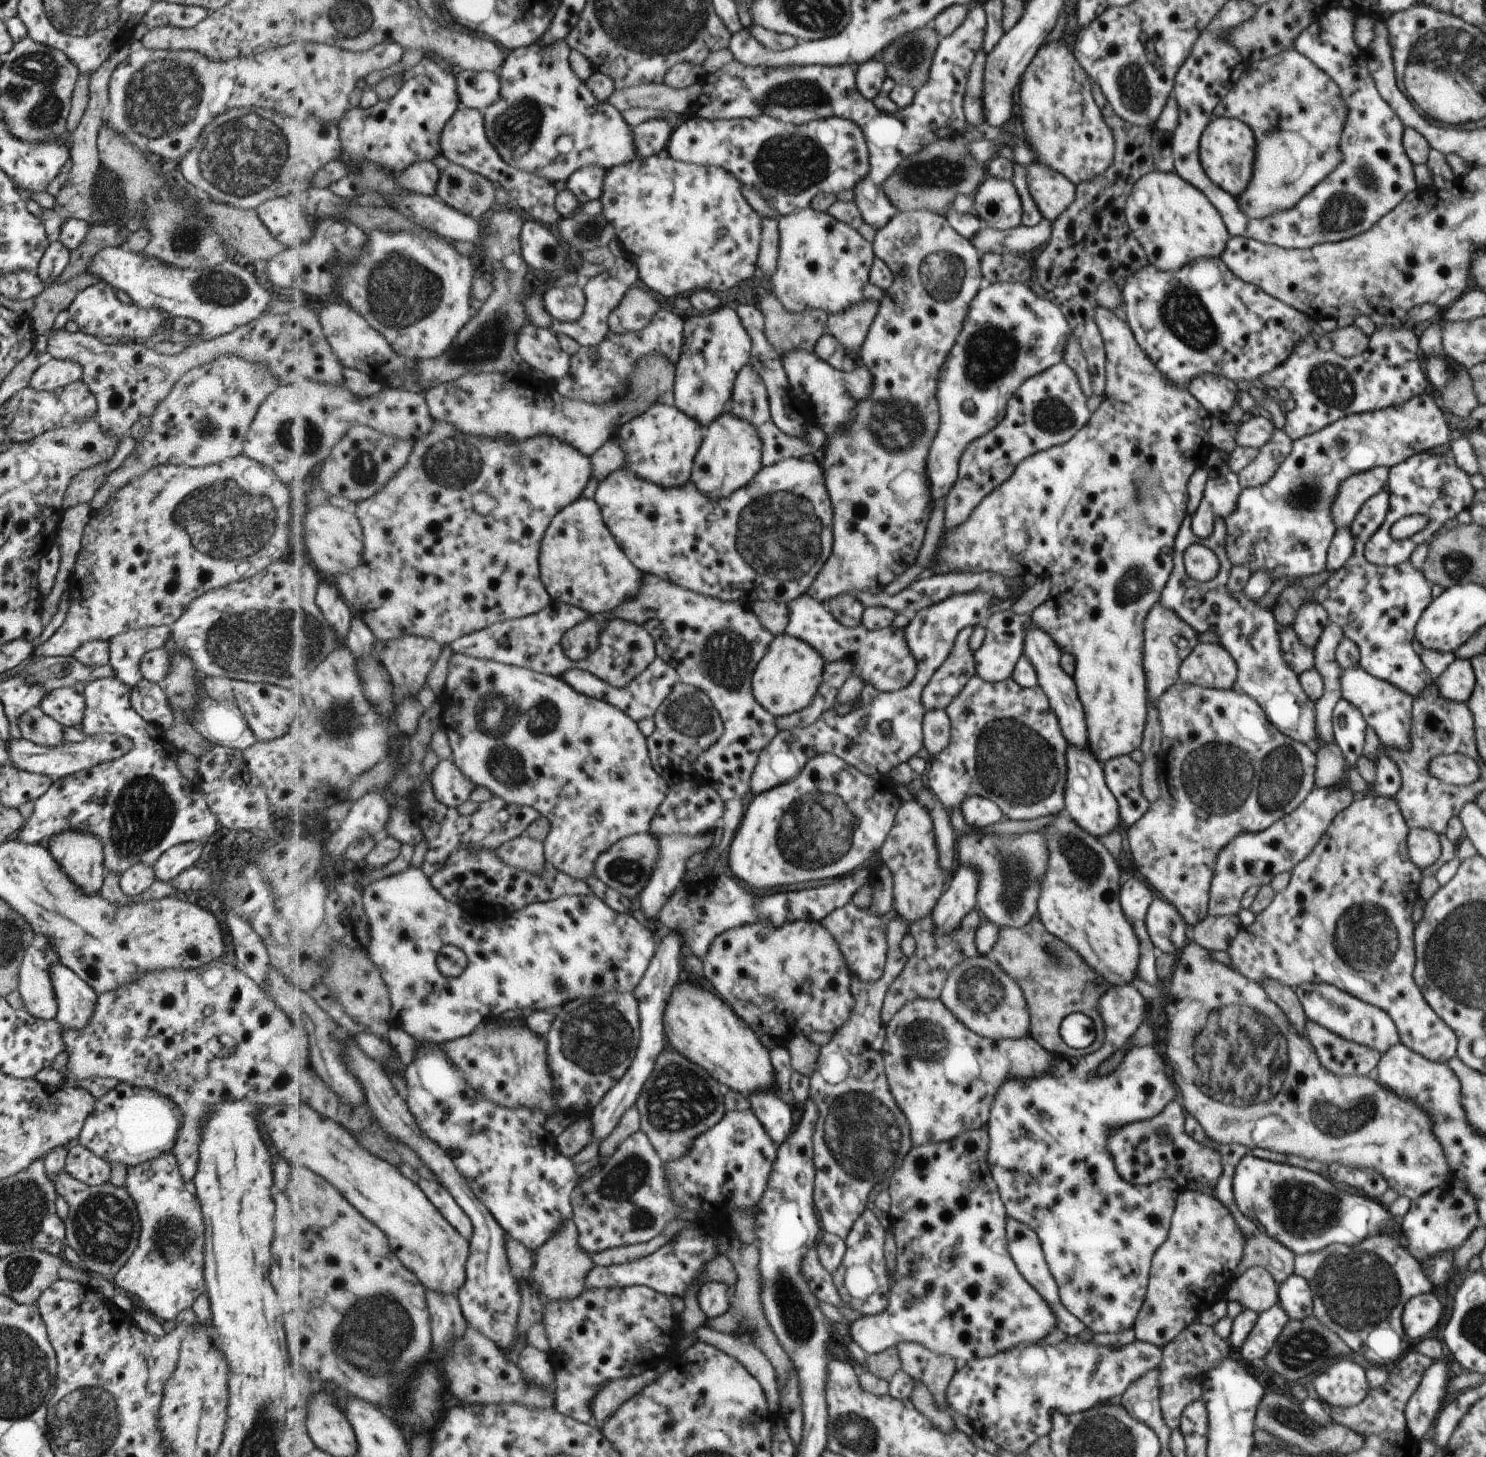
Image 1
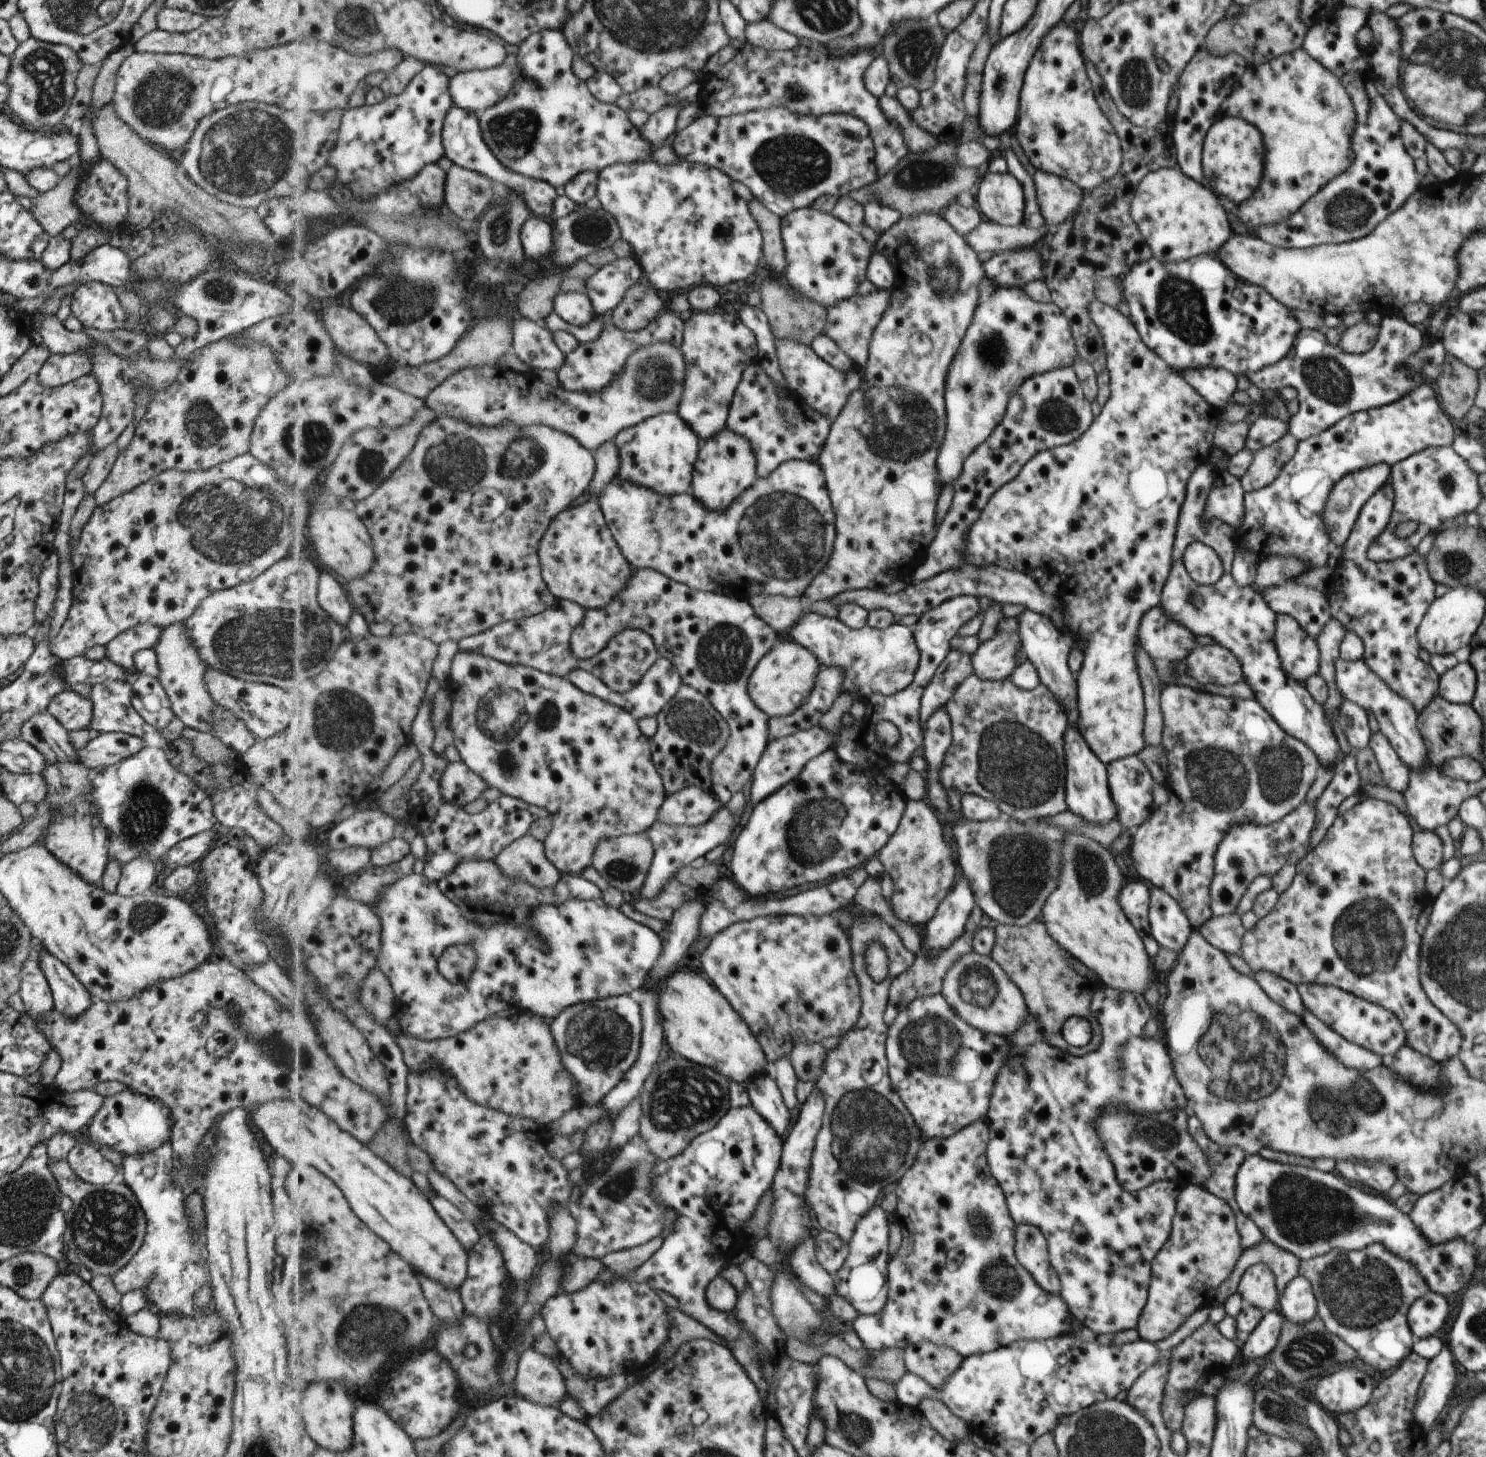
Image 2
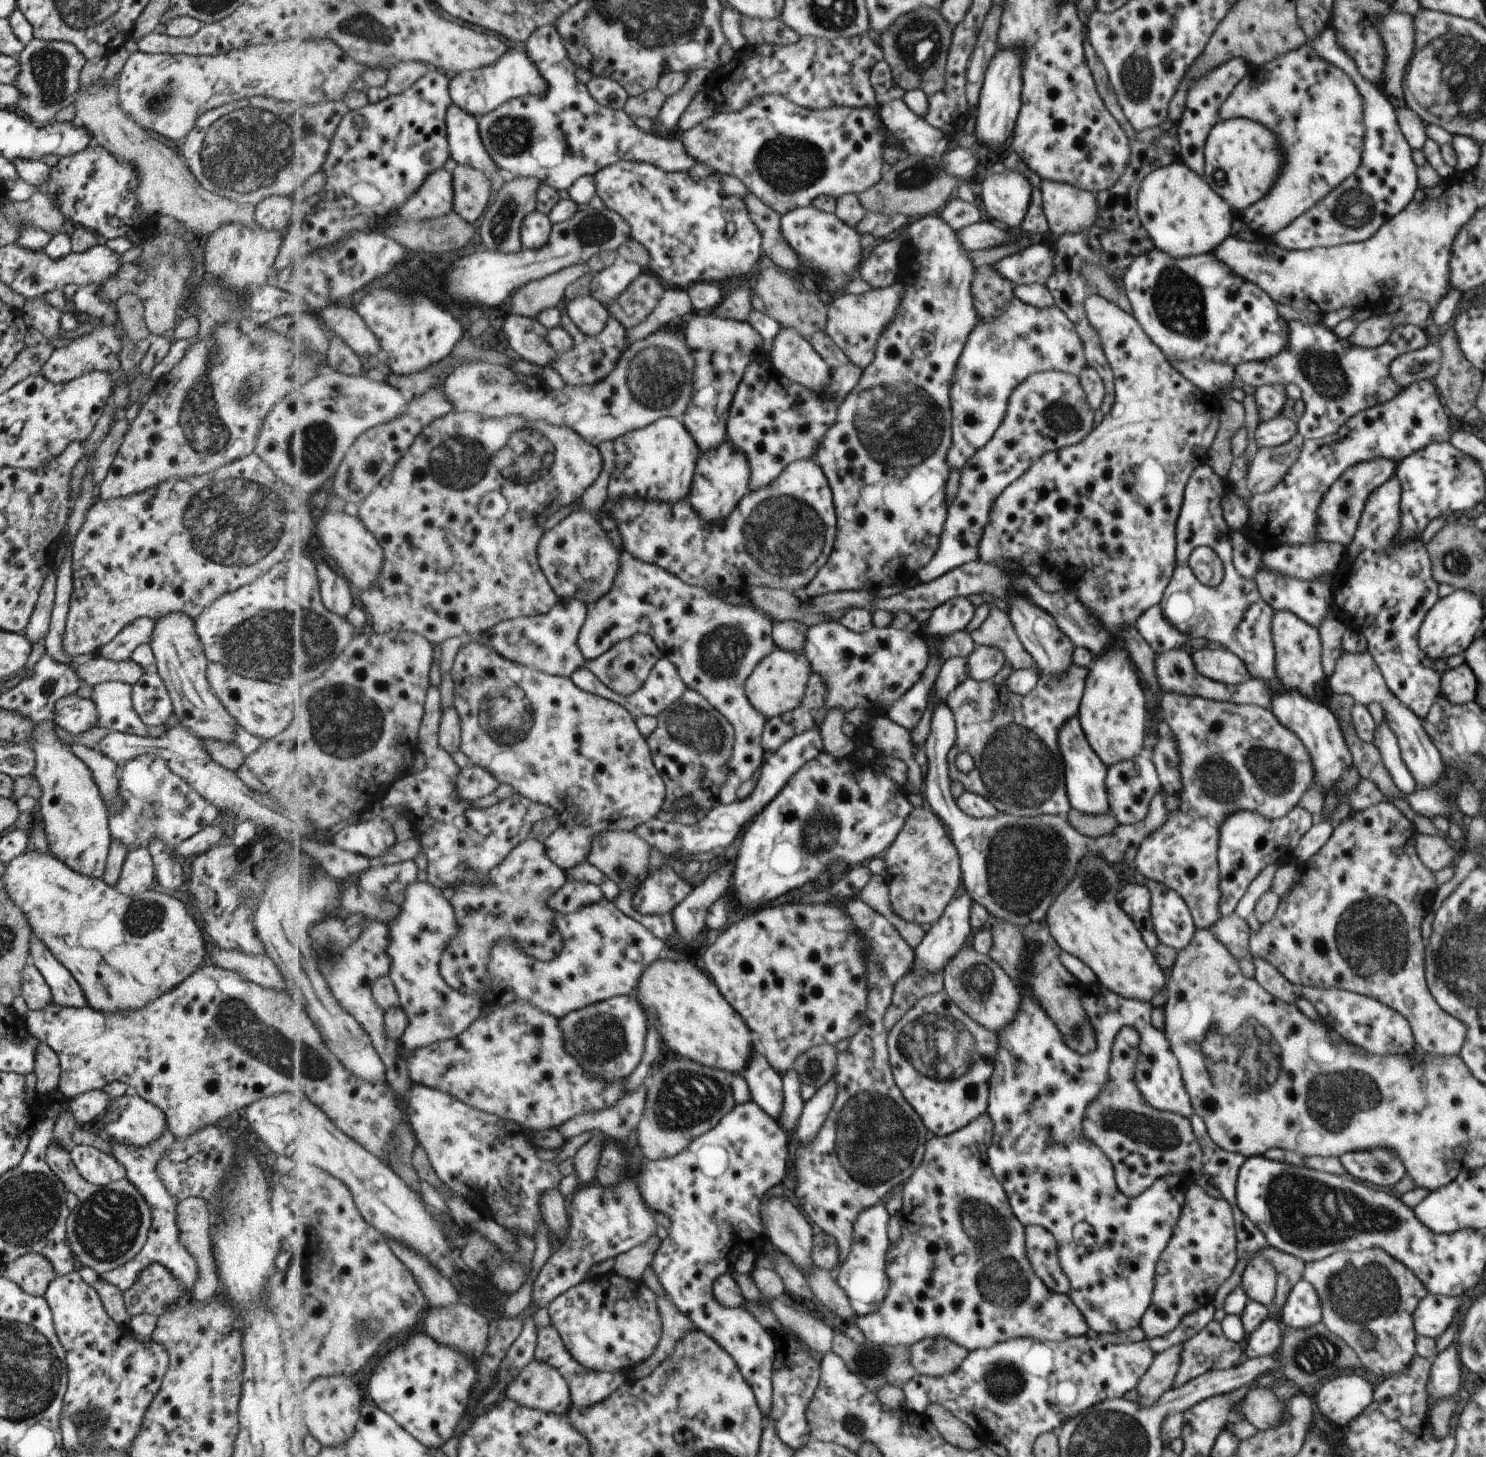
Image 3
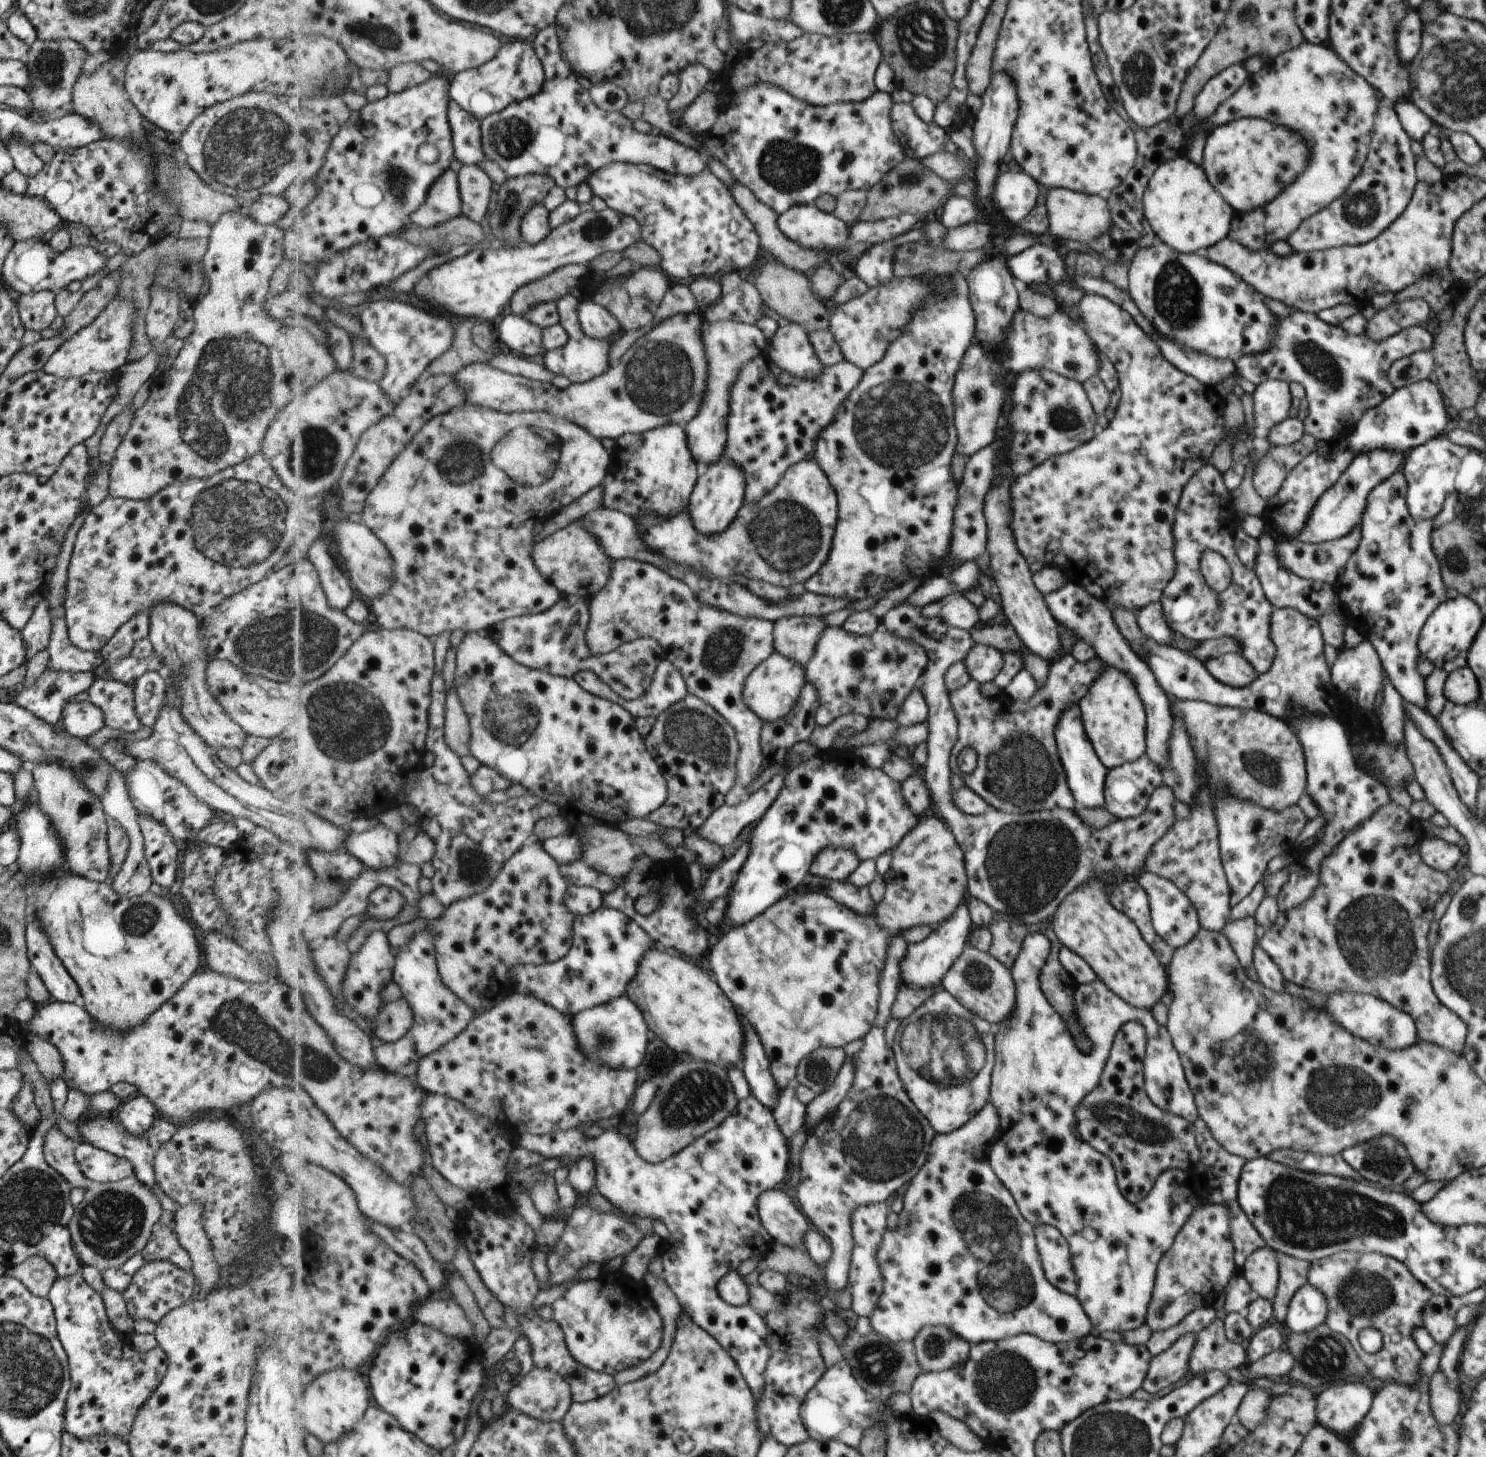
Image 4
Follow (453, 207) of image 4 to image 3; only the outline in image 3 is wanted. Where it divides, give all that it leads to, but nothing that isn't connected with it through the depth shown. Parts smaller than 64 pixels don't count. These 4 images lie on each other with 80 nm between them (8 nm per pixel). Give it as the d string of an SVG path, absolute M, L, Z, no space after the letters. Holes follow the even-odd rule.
M439 168L435 172L429 174L428 180L421 184L419 192L413 194L412 200L407 200L401 208L395 210L397 219L413 220L413 222L423 222L431 218L441 218L445 214L449 214L453 208L453 173L445 168Z

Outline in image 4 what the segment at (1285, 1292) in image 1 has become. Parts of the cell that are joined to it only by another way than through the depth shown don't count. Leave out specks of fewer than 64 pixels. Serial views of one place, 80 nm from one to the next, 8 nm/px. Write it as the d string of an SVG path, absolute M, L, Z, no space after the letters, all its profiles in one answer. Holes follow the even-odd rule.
M1308 1283L1299 1286L1291 1296L1283 1324L1291 1332L1310 1332L1328 1317L1328 1302L1319 1289Z

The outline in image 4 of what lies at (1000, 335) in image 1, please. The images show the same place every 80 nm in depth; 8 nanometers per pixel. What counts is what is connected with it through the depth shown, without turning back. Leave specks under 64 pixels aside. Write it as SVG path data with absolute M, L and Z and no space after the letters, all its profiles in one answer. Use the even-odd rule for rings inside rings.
M1018 307L1017 312L1013 314L1013 320L1007 330L1003 346L999 346L993 352L985 352L985 348L981 348L979 340L975 340L965 350L963 358L961 358L953 392L956 408L957 454L965 455L968 458L980 451L981 448L988 447L993 440L997 440L997 434L1001 432L1001 425L1005 421L1005 418L1001 416L1005 412L1005 398L1011 397L1011 388L1013 388L1013 384L1016 384L1017 376L1021 376L1021 372L1049 370L1064 378L1083 383L1089 379L1089 376L1097 373L1098 353L1088 334L1085 334L1085 331L1075 321L1065 316L1065 313L1056 311L1048 318L1041 318L1031 312L1023 312Z

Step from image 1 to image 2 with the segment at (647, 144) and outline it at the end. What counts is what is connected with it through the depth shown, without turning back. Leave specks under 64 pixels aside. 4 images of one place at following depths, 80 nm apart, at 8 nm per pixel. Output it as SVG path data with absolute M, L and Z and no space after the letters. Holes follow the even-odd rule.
M667 106L648 116L648 121L640 128L642 135L657 147L669 142L676 134L680 113L679 106Z

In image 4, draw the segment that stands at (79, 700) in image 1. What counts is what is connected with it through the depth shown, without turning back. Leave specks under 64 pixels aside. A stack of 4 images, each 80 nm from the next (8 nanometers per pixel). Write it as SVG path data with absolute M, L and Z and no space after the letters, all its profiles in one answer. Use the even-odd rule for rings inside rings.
M88 700L63 702L60 716L62 729L69 736L78 737L79 739L89 738L104 726L101 710Z

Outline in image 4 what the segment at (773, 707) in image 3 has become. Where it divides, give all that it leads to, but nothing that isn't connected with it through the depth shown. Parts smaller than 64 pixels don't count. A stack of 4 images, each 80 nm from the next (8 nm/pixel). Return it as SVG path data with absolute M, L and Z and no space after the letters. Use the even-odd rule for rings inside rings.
M775 652L745 682L745 702L762 720L775 723L793 711L807 683L807 672L803 664Z

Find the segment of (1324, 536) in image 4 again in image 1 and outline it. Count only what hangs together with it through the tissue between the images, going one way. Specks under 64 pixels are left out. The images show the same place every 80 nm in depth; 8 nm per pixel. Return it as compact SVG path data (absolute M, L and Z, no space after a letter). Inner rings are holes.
M1377 467L1349 476L1341 483L1341 496L1333 504L1333 521L1336 528L1350 528L1363 505L1381 492L1388 483L1388 469Z

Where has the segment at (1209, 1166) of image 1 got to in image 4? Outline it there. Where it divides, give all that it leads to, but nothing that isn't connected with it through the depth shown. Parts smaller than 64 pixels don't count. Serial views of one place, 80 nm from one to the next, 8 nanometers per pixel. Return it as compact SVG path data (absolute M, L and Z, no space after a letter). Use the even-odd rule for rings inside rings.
M1139 1022L1126 1023L1112 1044L1101 1084L1077 1104L1077 1132L1081 1132L1081 1140L1111 1160L1119 1192L1131 1204L1147 1196L1157 1176L1173 1169L1173 1156L1177 1154L1175 1146L1187 1154L1189 1162L1197 1162L1199 1158L1191 1122L1156 1108L1144 1091L1141 1066L1145 1044L1143 1026Z

